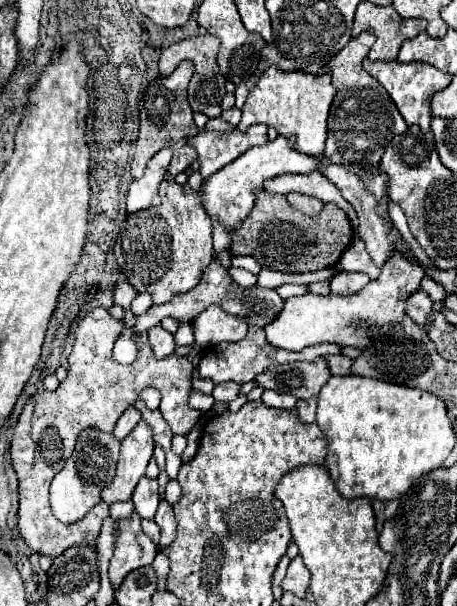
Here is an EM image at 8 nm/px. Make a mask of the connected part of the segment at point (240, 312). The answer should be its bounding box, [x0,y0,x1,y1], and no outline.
[124,261,284,335]

